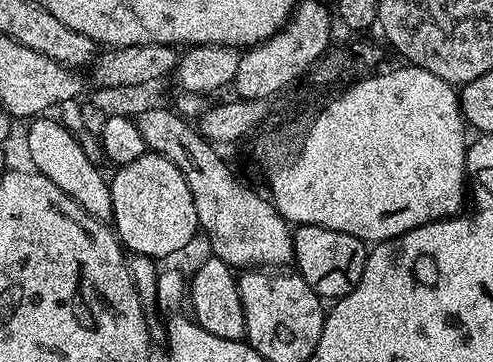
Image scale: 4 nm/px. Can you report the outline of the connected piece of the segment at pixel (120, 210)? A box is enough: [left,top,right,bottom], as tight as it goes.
[108,153,199,261]

